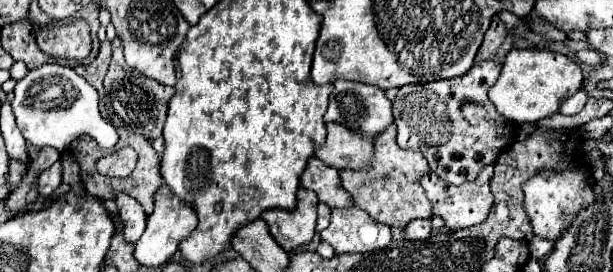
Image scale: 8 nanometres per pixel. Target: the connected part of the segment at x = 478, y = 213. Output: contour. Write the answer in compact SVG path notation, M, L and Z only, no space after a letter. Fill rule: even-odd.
M494 164L486 166L478 178L474 182L468 182L468 184L462 184L462 186L452 186L448 182L444 182L440 176L428 172L424 178L422 178L422 186L426 190L426 196L430 198L432 202L432 212L436 216L440 216L444 222L446 222L446 228L450 232L456 232L456 230L462 230L462 228L468 228L468 226L474 226L474 224L480 224L488 218L490 214L490 208L492 208L492 192L490 192L490 176L492 176L492 168Z

